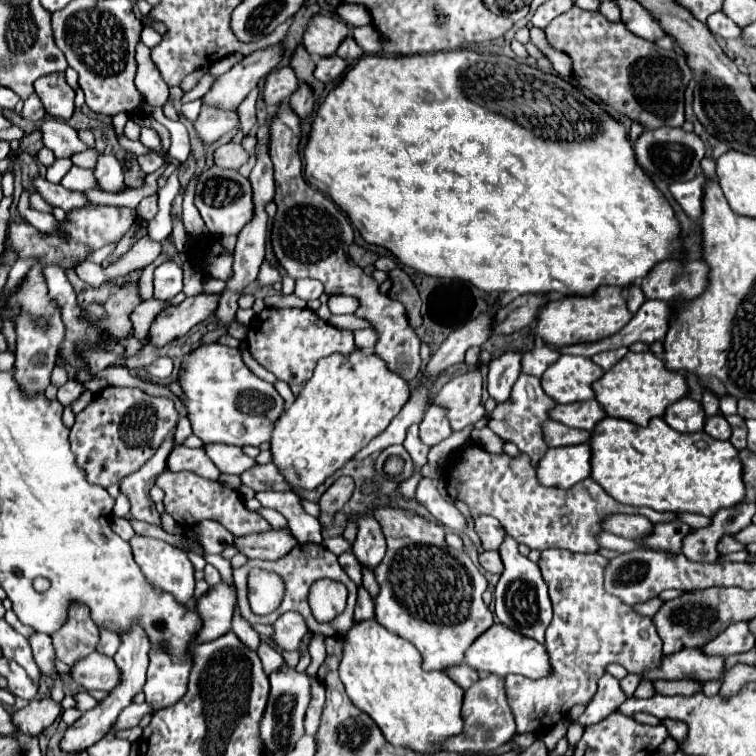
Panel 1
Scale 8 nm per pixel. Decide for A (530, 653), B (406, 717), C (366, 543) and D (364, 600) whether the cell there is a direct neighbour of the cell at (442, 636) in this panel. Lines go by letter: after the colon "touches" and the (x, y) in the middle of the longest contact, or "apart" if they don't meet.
A: touches (474, 640)
B: touches (410, 643)
C: touches (385, 541)
D: touches (374, 608)

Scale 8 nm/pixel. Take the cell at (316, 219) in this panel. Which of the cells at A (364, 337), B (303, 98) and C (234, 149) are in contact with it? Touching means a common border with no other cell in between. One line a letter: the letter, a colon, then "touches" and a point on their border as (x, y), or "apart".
A: touches (377, 339)
B: touches (293, 110)
C: apart

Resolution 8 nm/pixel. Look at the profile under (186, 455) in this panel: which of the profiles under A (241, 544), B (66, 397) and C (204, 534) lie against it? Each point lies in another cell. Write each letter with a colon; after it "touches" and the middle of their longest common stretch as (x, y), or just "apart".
A: apart
B: apart
C: apart

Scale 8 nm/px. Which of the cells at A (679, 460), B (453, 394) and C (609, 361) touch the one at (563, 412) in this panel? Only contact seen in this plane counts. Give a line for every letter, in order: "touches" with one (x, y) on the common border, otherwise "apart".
A: touches (598, 422)
B: apart
C: apart

